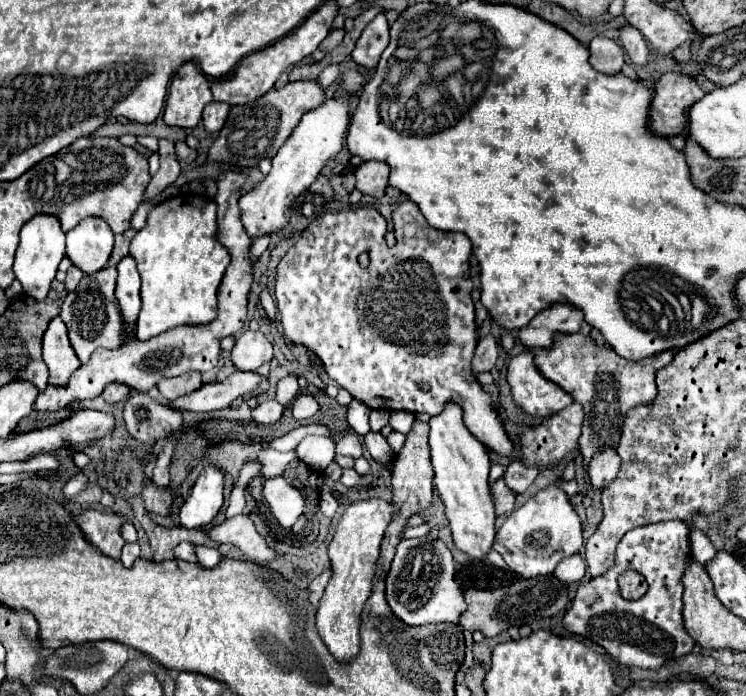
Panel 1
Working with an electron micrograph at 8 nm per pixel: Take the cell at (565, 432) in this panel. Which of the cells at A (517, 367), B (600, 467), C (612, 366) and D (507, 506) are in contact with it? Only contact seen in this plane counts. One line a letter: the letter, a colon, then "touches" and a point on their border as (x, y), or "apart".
A: touches (557, 411)
B: apart
C: touches (582, 420)
D: apart

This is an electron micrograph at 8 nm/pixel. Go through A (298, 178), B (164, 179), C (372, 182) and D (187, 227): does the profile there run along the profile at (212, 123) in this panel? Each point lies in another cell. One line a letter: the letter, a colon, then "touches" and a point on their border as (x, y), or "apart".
A: apart
B: apart
C: apart
D: apart

